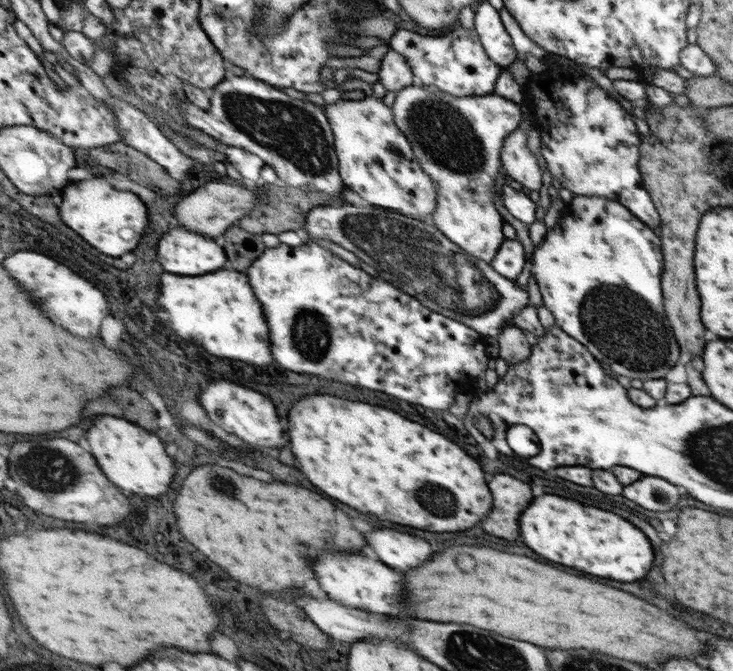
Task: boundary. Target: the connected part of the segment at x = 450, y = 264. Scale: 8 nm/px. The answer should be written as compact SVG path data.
M346 203L334 205L319 205L313 208L305 221L305 228L301 228L303 236L311 238L329 239L335 244L352 252L356 258L374 268L376 272L391 286L404 291L424 304L429 310L452 318L457 322L465 323L470 329L483 336L495 337L501 333L505 325L513 325L514 316L525 305L529 305L527 290L517 286L515 280L507 279L497 274L490 263L476 258L456 243L451 242L437 230L433 224L409 218L395 211L381 208L360 208Z

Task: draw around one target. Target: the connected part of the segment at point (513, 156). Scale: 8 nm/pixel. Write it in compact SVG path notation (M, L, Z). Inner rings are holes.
M517 127L509 133L501 148L505 174L507 177L519 182L525 191L539 190L541 186L541 169L529 148L525 145L526 131Z

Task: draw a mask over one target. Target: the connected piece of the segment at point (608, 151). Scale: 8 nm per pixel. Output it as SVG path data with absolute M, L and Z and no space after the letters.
M550 59L545 70L537 74L531 73L524 86L524 94L529 99L530 124L539 132L539 152L551 176L555 177L563 188L570 190L573 196L613 200L628 207L645 226L659 227L659 216L647 196L641 174L637 172L637 132L631 116L621 108L619 102L607 98L603 90L597 88L593 79L575 64L577 63L567 59L567 62L561 65Z

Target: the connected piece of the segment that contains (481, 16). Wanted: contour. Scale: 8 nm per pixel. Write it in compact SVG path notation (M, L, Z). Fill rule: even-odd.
M487 1L478 3L473 8L473 30L480 38L485 54L497 66L507 68L516 60L516 48L511 46L507 36L508 31L503 30L495 8L491 8Z

